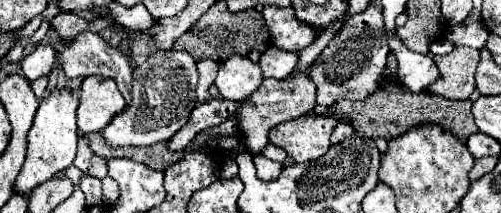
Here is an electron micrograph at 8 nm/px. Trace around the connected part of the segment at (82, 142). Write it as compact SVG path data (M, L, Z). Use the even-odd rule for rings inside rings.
M79 137L79 151L77 151L77 157L75 157L73 165L79 167L85 175L91 175L91 177L97 177L97 179L107 177L107 161L97 157L87 147L87 139L85 137Z

